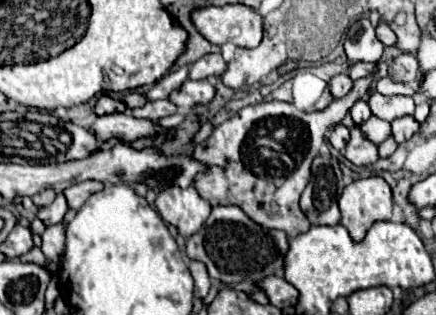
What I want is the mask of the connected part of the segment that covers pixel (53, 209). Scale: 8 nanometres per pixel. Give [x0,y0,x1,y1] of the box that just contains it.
[36,193,68,225]

